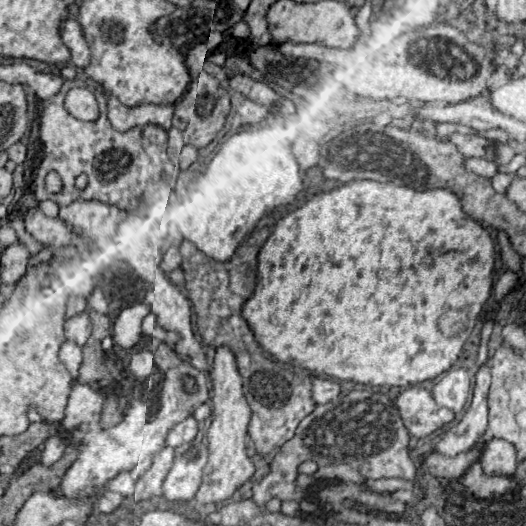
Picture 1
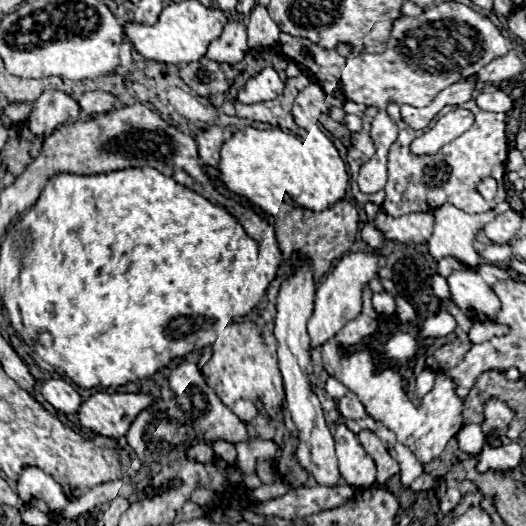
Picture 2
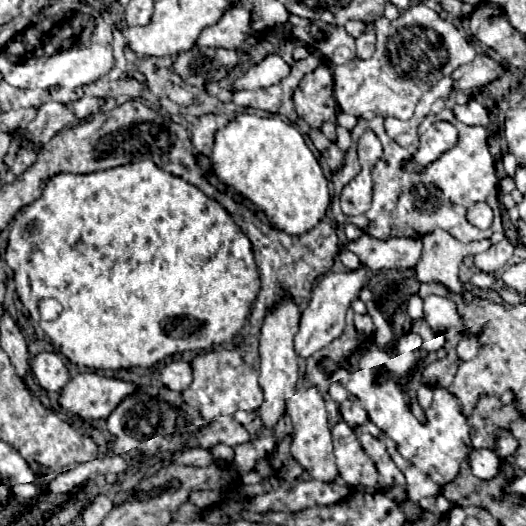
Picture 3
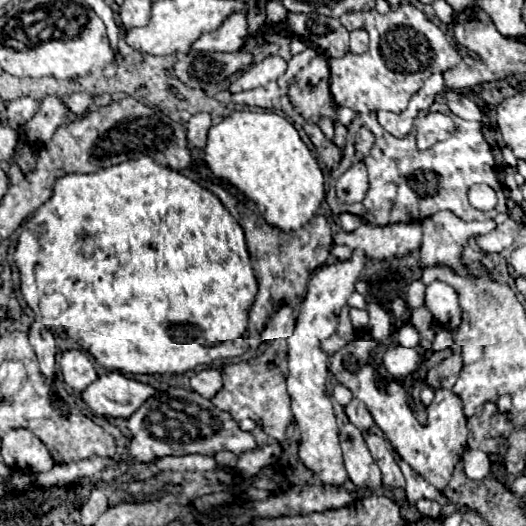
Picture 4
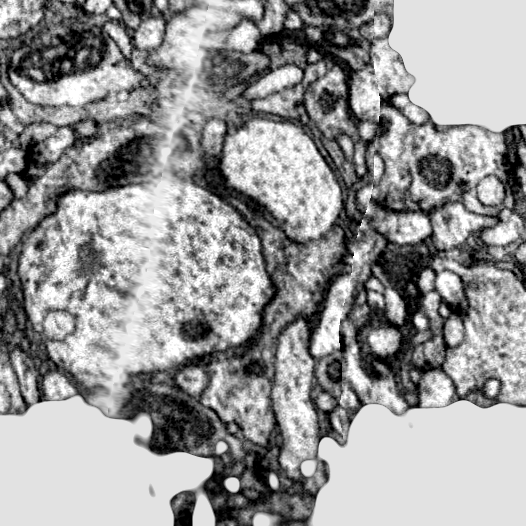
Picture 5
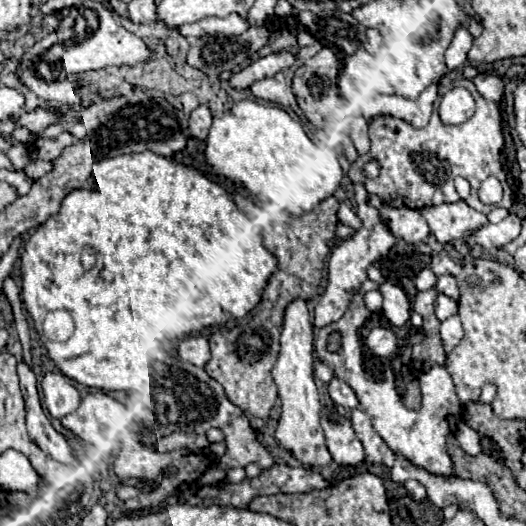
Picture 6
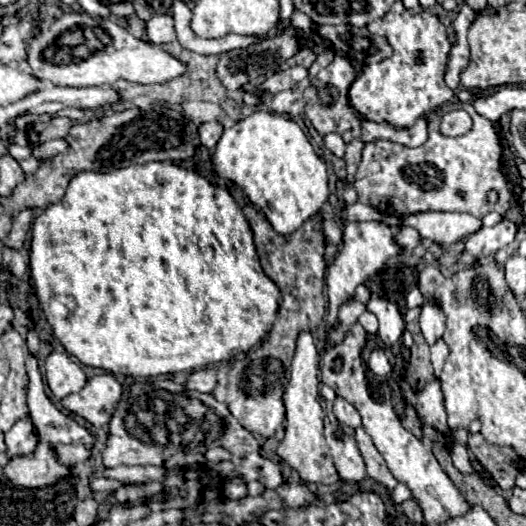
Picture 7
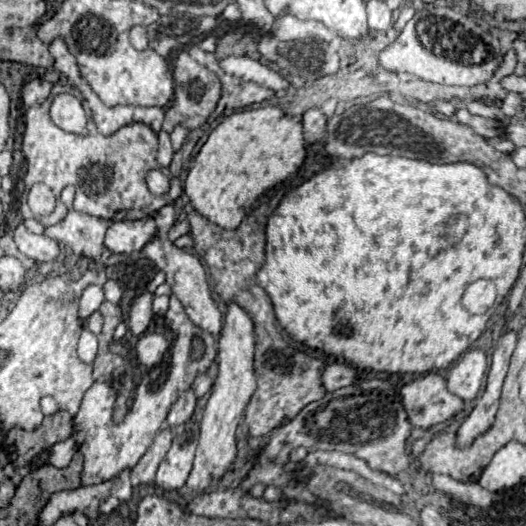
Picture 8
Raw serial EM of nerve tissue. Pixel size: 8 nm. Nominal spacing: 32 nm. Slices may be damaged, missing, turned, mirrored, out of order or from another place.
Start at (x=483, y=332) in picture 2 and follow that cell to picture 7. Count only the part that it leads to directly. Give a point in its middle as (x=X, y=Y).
(x=440, y=353)

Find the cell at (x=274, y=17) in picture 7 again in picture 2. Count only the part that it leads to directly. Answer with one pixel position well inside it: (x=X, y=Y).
(x=186, y=32)

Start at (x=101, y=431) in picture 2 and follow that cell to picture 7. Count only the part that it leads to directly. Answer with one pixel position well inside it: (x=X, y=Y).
(x=96, y=403)

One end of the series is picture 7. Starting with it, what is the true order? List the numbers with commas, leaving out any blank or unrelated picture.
7, 1, 6, 8, 5, 4, 3, 2

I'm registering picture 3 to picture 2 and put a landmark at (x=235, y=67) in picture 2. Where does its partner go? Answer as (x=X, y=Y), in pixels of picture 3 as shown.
(x=233, y=52)

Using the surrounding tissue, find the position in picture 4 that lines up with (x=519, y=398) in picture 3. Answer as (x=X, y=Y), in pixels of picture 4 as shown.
(x=520, y=399)

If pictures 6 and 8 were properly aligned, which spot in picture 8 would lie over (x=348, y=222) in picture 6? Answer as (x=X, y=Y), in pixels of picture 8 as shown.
(x=183, y=233)

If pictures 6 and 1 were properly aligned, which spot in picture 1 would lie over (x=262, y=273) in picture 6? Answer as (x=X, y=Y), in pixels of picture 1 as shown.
(x=256, y=319)

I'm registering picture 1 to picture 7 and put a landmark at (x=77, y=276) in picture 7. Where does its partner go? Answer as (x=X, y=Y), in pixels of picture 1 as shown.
(x=442, y=293)

